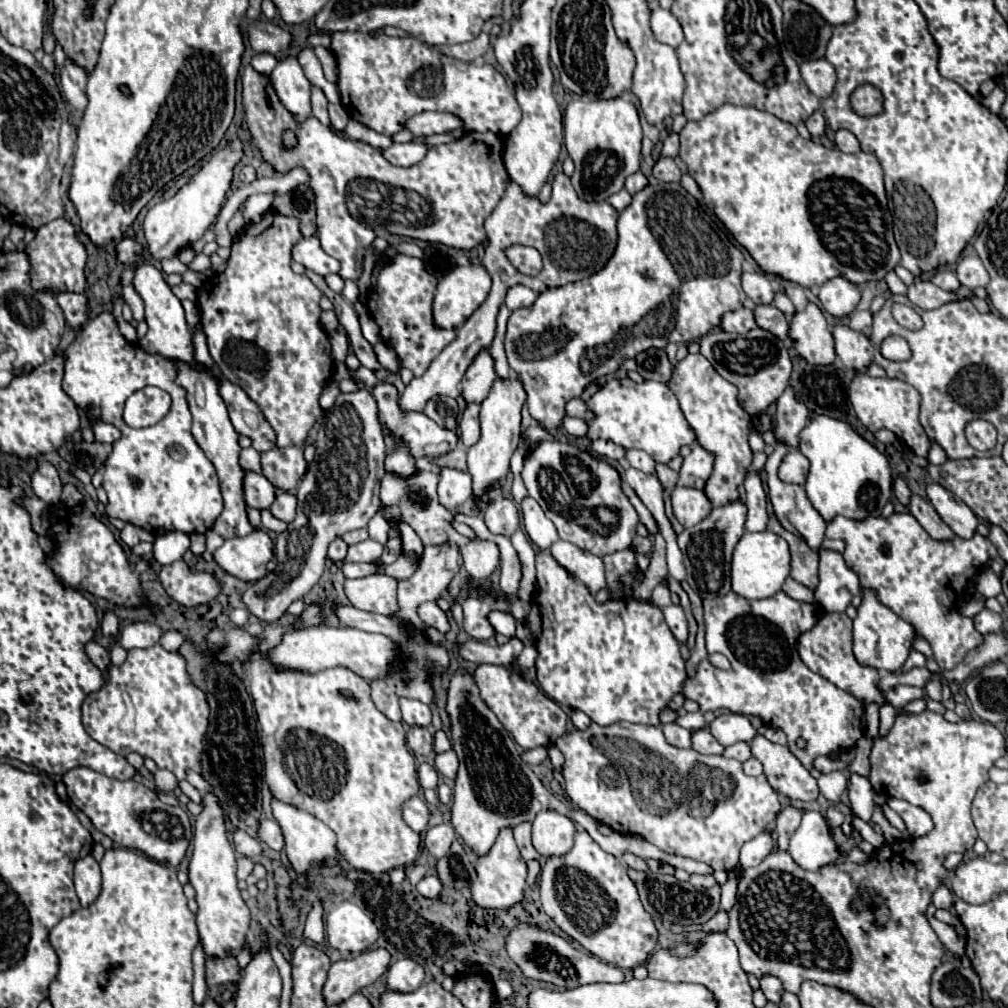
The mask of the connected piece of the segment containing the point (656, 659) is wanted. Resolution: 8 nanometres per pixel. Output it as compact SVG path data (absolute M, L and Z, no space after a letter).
M541 550L537 554L537 588L525 622L537 648L537 680L549 698L585 712L599 726L609 726L621 720L645 722L657 728L663 726L659 716L671 698L683 690L687 672L685 660L679 654L679 644L669 632L659 606L637 598L611 598L599 604L595 594L565 570L549 550Z

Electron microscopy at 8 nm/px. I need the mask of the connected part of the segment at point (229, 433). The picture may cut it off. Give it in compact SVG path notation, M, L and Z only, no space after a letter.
M177 362L177 366L179 366L177 384L187 390L189 408L191 408L191 414L193 414L193 438L197 440L197 444L201 446L205 456L215 466L219 482L221 482L221 494L223 494L223 500L225 500L225 508L223 508L221 516L217 518L217 522L213 524L211 530L217 532L223 538L247 536L255 528L251 526L251 522L247 518L247 502L245 502L245 490L243 490L245 470L239 464L239 454L241 454L239 434L237 434L237 430L233 430L225 402L217 394L217 382L213 382L213 376L191 370L189 366L185 366L185 362Z

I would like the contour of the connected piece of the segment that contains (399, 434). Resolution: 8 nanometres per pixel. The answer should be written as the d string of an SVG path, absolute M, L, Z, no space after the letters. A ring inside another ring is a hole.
M344 362L335 364L333 378L336 381L352 379L354 376L357 380L363 380L367 386L369 386L369 384L373 386L373 396L375 396L377 406L379 406L379 418L381 418L381 422L387 424L387 428L393 432L393 436L395 436L397 440L403 440L403 442L407 444L407 448L411 450L411 454L417 454L419 458L421 458L421 456L435 458L435 456L439 456L439 454L443 454L443 452L447 452L447 450L457 448L457 444L459 444L459 434L457 434L455 430L447 430L447 428L437 426L431 418L427 418L427 416L421 414L421 412L401 412L401 410L399 410L399 404L397 404L397 388L395 388L395 386L377 382L375 374L373 374L371 370L367 370L367 368L363 368L363 366L361 366L359 370L350 371ZM443 444L447 446L447 450L441 450Z

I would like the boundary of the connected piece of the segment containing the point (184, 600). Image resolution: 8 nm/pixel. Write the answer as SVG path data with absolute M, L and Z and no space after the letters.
M181 560L162 566L159 579L173 600L189 608L209 602L221 590L211 574L196 571Z

